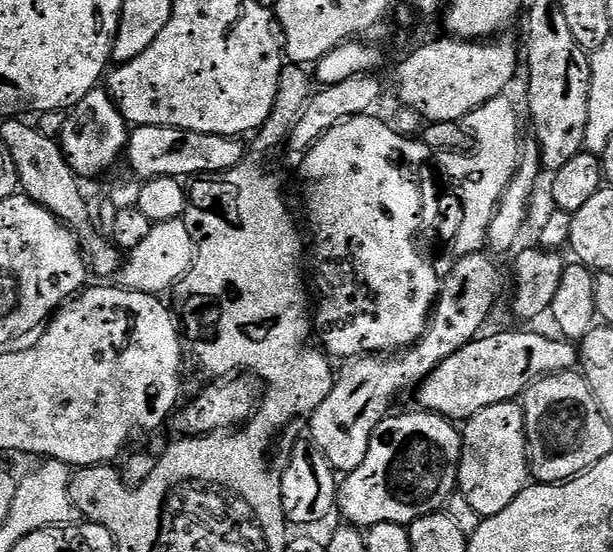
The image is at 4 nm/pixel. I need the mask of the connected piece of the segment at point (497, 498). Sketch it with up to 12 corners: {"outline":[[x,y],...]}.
{"outline":[[523,407],[463,421],[459,495],[481,518],[530,483]]}

